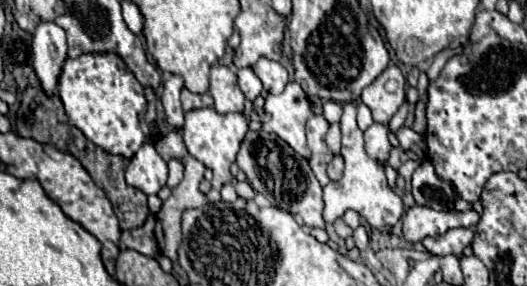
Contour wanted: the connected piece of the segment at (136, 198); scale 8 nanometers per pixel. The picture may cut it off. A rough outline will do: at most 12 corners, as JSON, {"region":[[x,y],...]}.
{"region":[[26,89],[16,133],[74,155],[106,191],[122,229],[142,227],[146,195],[130,161],[68,123],[58,95]]}

